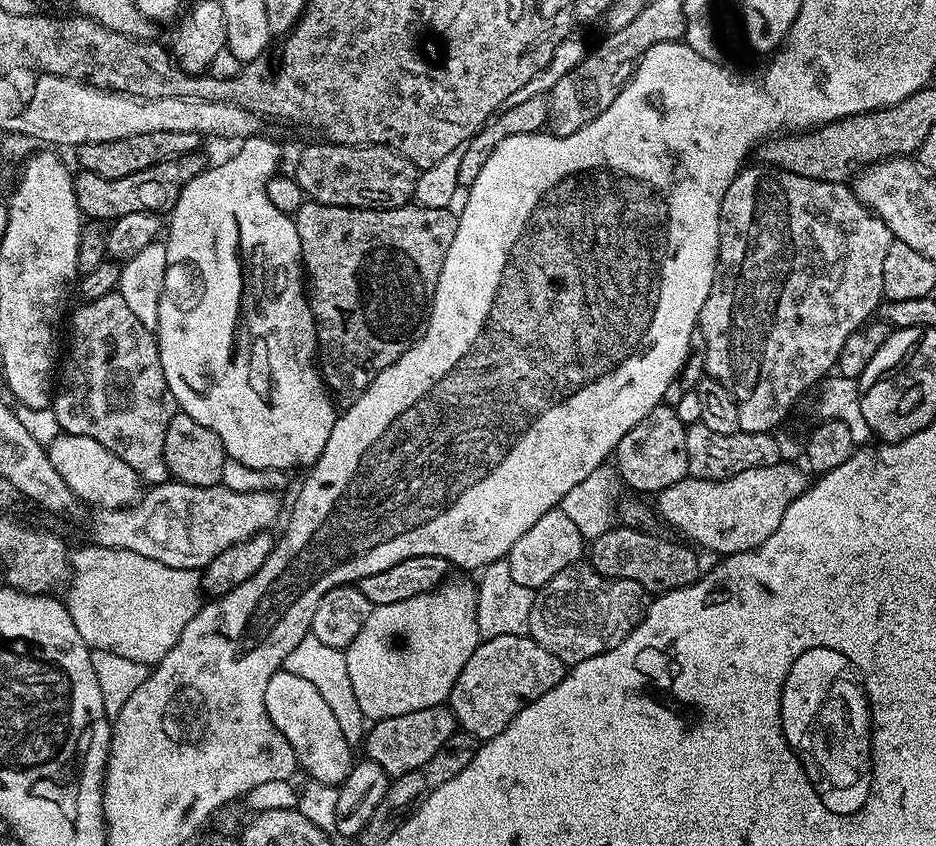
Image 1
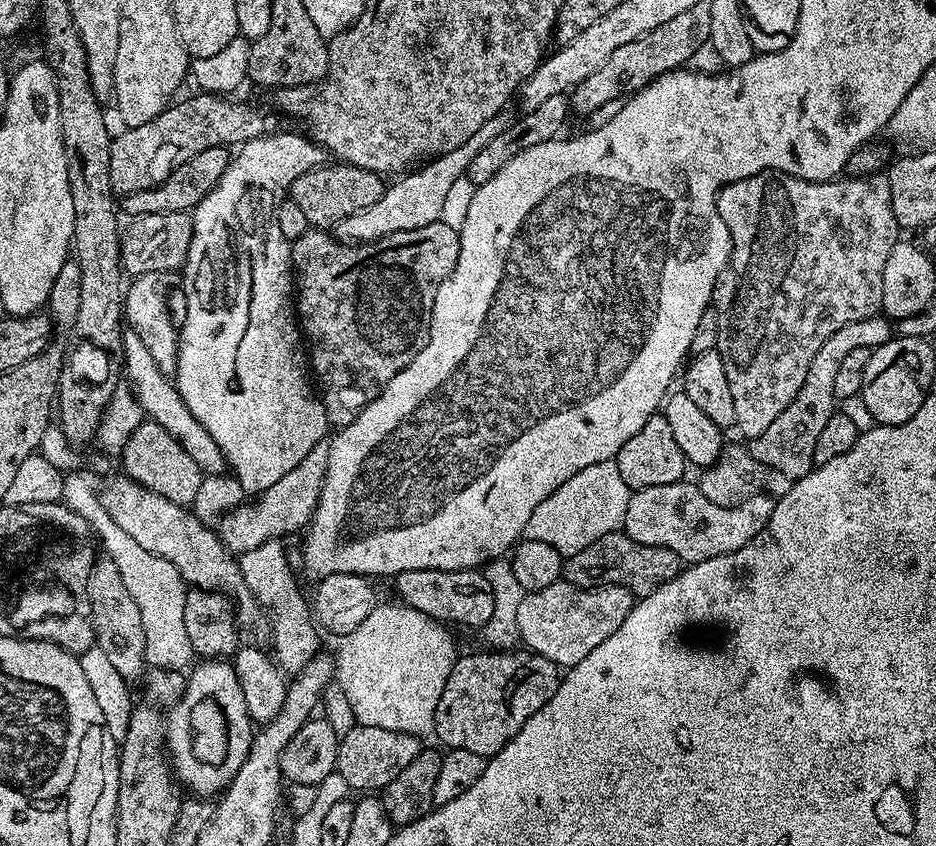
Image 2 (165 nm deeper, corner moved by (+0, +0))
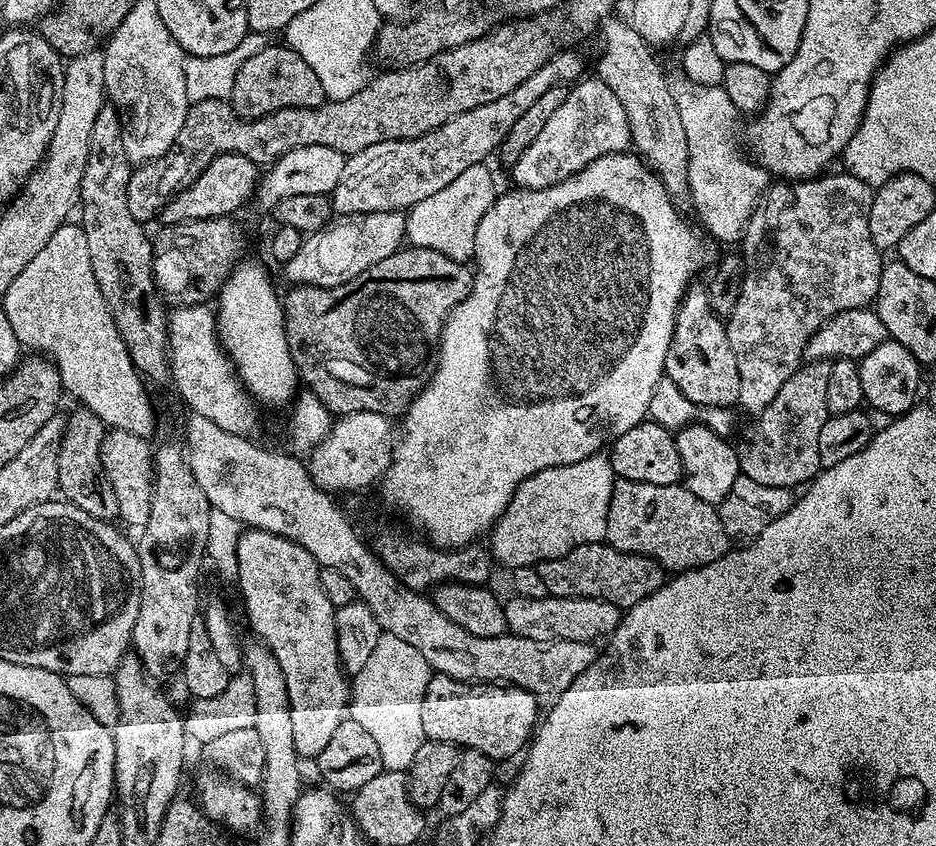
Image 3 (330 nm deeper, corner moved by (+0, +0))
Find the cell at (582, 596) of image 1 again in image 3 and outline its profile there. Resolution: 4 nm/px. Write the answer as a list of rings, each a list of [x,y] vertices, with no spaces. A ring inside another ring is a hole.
[[[513,595],[512,601],[503,605],[507,631],[513,636],[530,638],[539,644],[549,644],[555,640],[570,642],[596,642],[607,638],[620,624],[621,609],[605,600],[591,600],[581,596],[558,598],[543,596],[542,598],[522,598]]]

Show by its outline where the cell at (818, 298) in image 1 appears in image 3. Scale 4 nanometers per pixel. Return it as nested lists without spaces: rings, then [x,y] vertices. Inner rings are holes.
[[[821,174],[811,180],[803,182],[772,182],[764,195],[760,197],[756,204],[756,209],[748,219],[748,225],[744,227],[742,245],[742,259],[744,261],[743,280],[740,283],[740,293],[738,302],[734,310],[726,317],[726,327],[730,338],[730,350],[734,350],[734,358],[738,362],[738,390],[740,391],[739,407],[744,407],[749,414],[755,414],[766,410],[770,402],[782,390],[782,385],[786,383],[786,378],[800,369],[802,361],[805,359],[804,351],[811,336],[819,330],[820,326],[834,318],[839,312],[854,310],[855,308],[867,308],[873,303],[878,294],[878,282],[884,269],[881,253],[874,246],[870,238],[870,206],[872,205],[873,189],[866,182],[847,174],[841,176],[828,176]]]

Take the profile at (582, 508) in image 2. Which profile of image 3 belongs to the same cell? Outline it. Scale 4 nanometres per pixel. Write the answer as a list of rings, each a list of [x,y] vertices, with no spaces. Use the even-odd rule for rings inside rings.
[[[602,452],[566,466],[547,467],[524,479],[491,529],[493,559],[511,570],[561,557],[580,545],[601,543],[615,481],[611,457]]]

